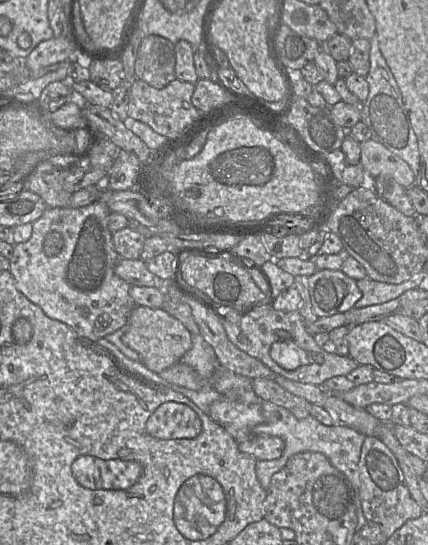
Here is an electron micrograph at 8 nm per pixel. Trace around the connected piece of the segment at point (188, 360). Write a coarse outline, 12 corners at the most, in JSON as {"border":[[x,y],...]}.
{"border":[[200,333],[179,362],[193,368],[210,385],[219,365]]}

